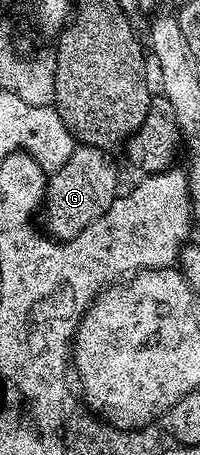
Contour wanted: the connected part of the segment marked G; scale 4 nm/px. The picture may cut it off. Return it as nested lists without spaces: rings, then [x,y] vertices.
[[[79,146],[69,158],[69,162],[65,162],[65,166],[50,173],[41,220],[45,225],[46,235],[52,240],[77,238],[77,234],[81,234],[85,226],[101,218],[101,214],[105,214],[105,210],[109,210],[109,206],[115,201],[120,191],[119,172],[107,156],[110,155],[104,149]]]

